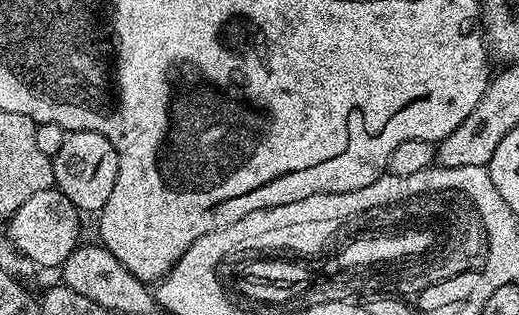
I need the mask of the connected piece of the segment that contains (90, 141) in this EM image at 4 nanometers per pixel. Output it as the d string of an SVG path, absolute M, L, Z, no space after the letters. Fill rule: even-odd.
M70 131L66 133L63 146L52 158L54 162L54 185L83 214L97 215L102 212L104 203L108 203L108 195L112 195L112 187L116 187L118 178L118 156L116 147L104 139L104 135L92 131Z

